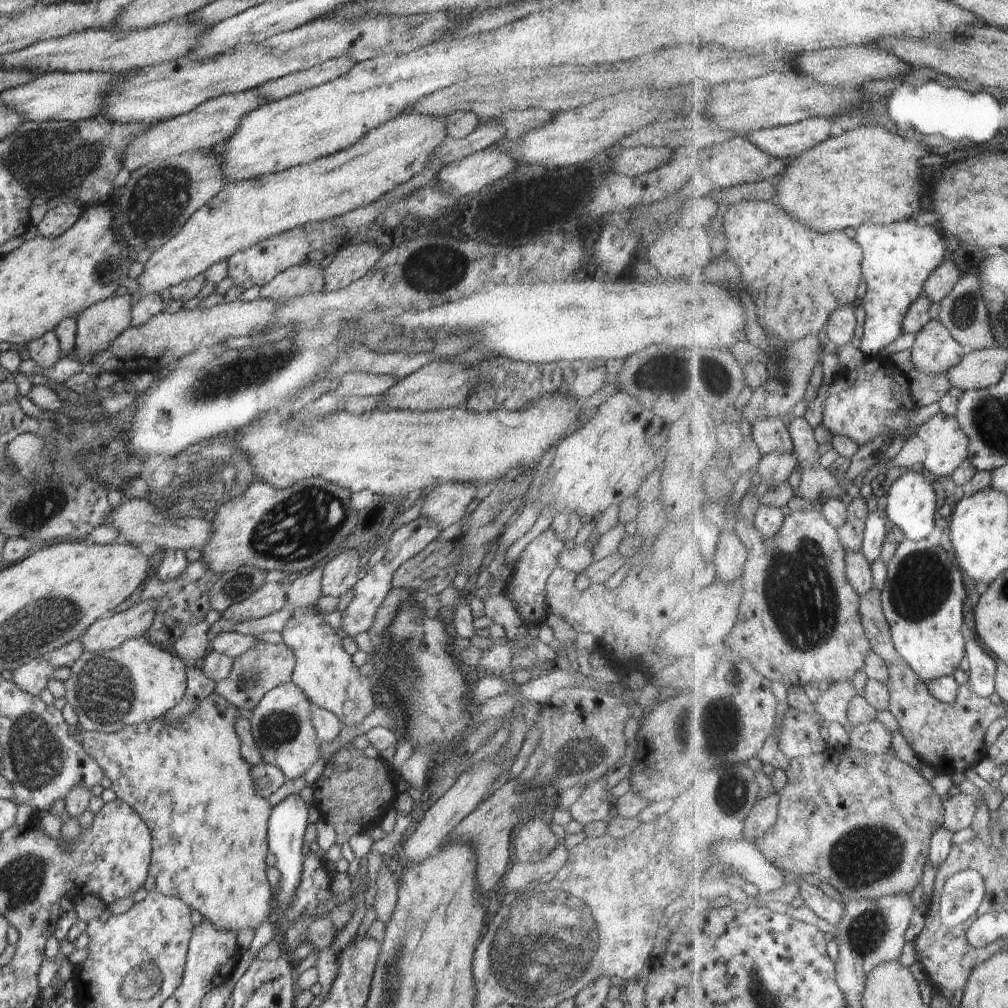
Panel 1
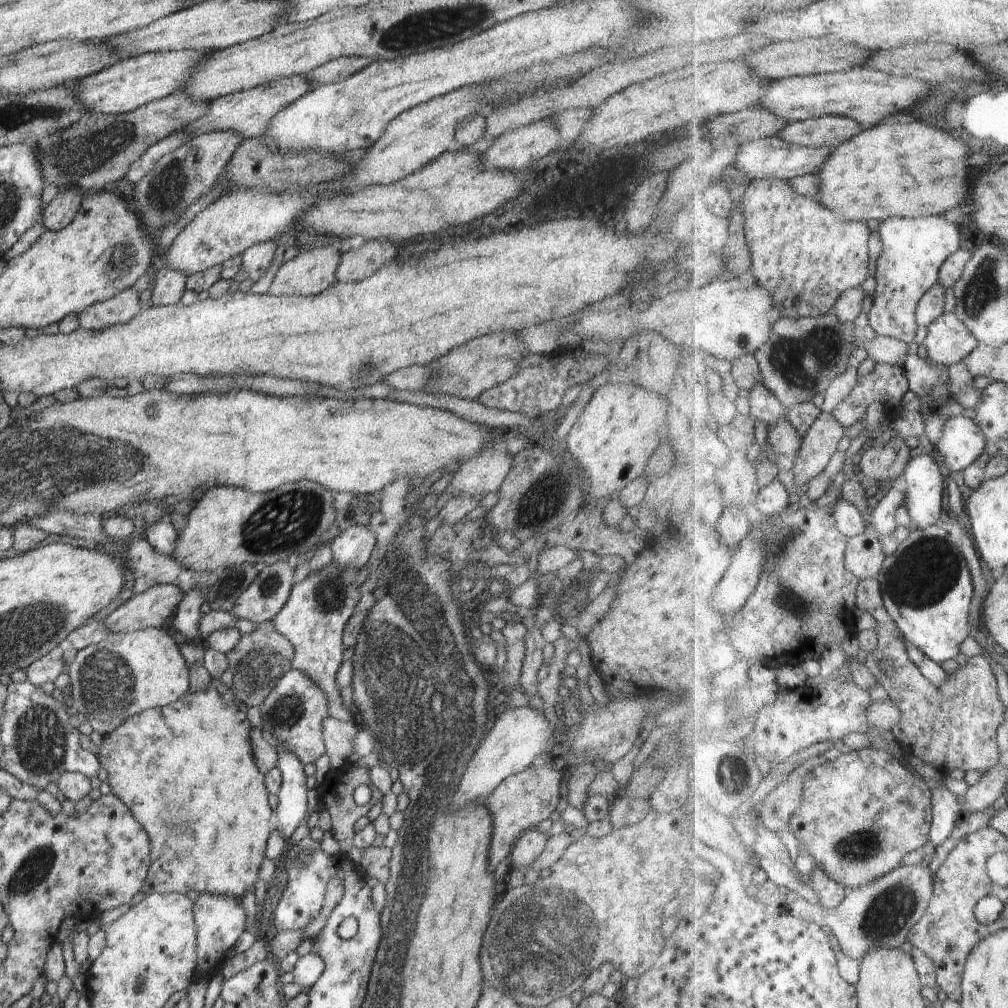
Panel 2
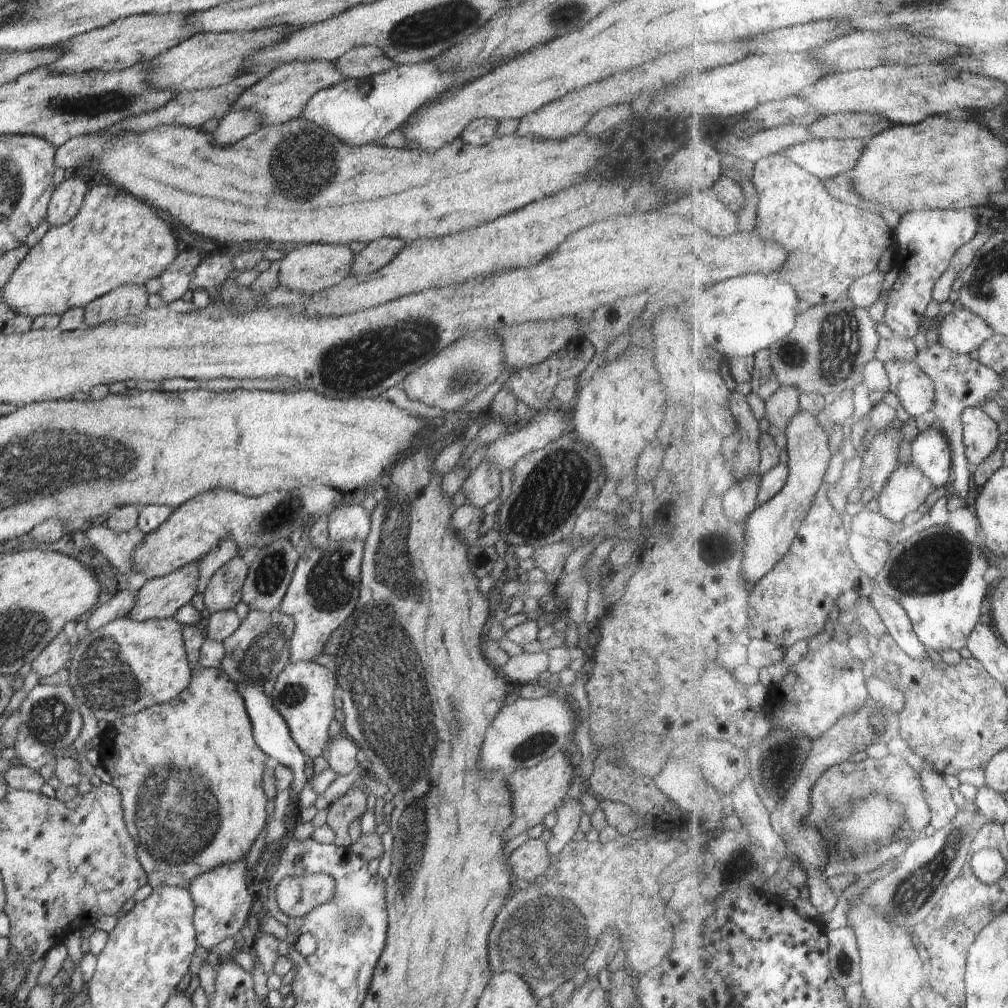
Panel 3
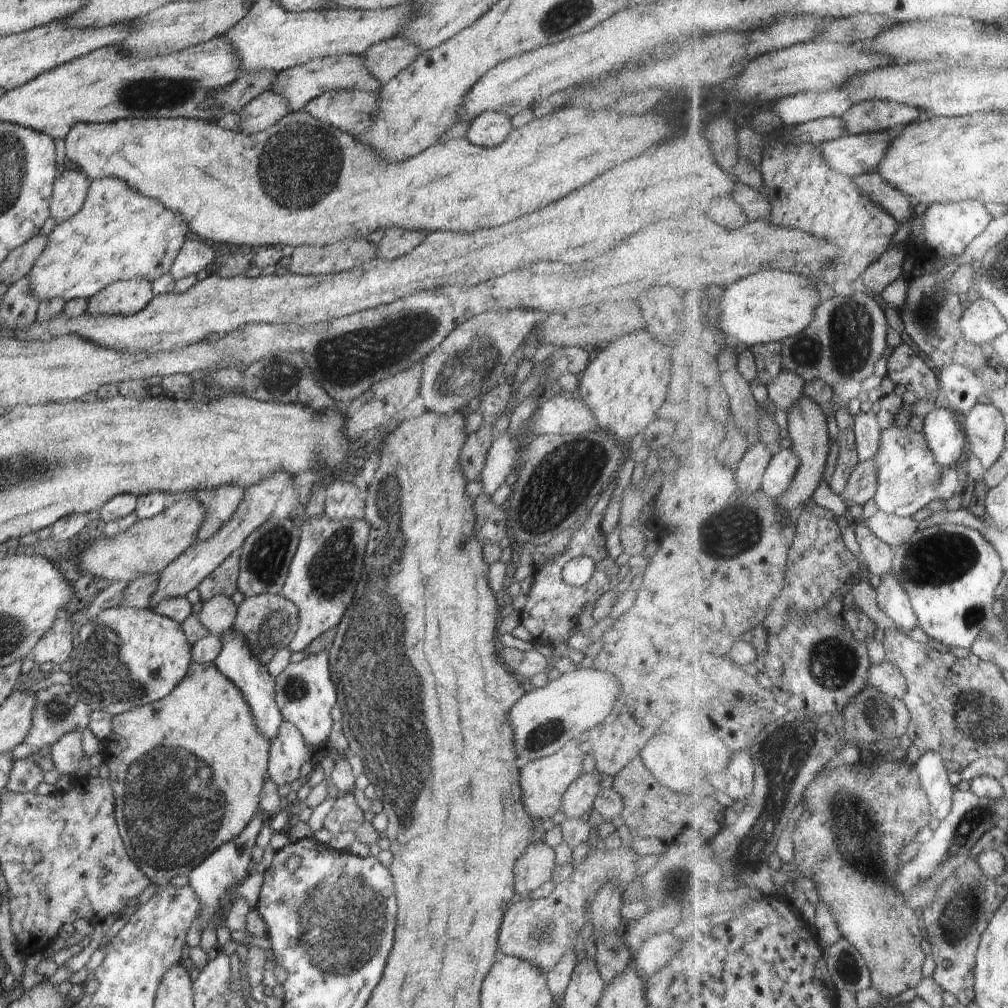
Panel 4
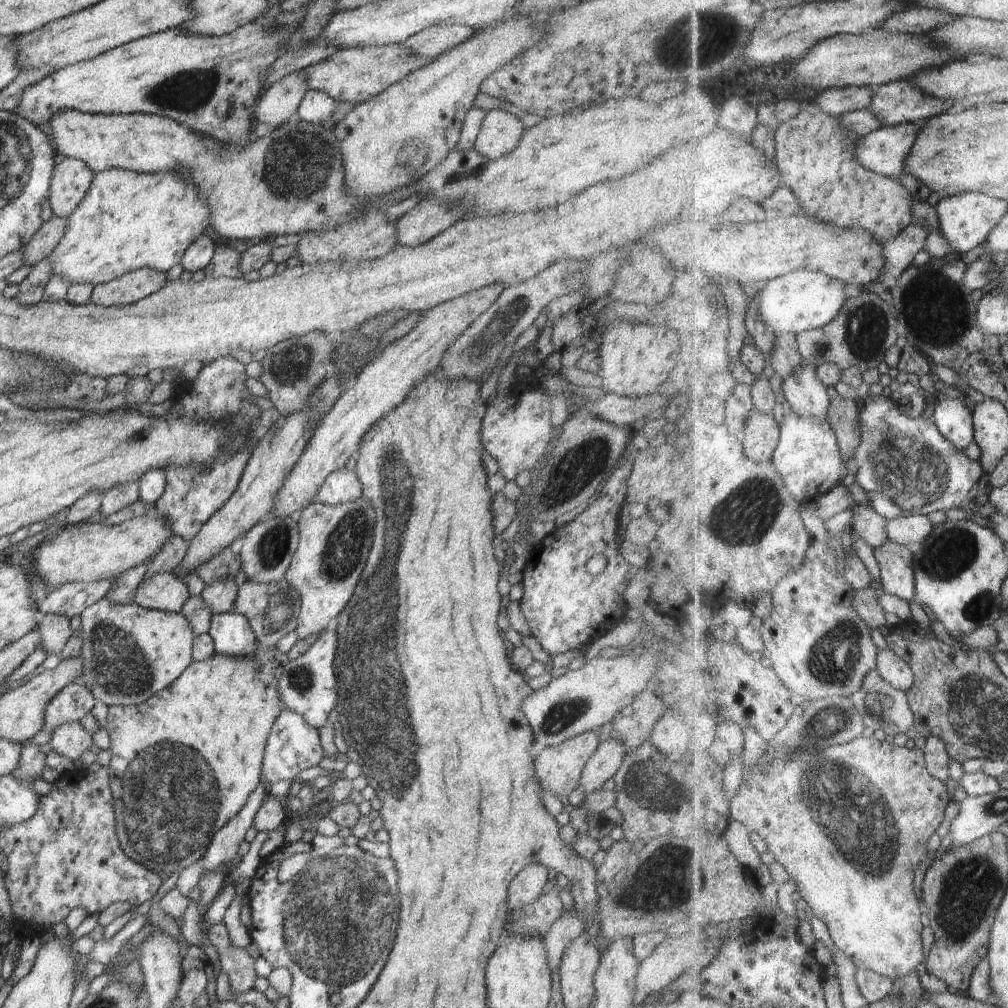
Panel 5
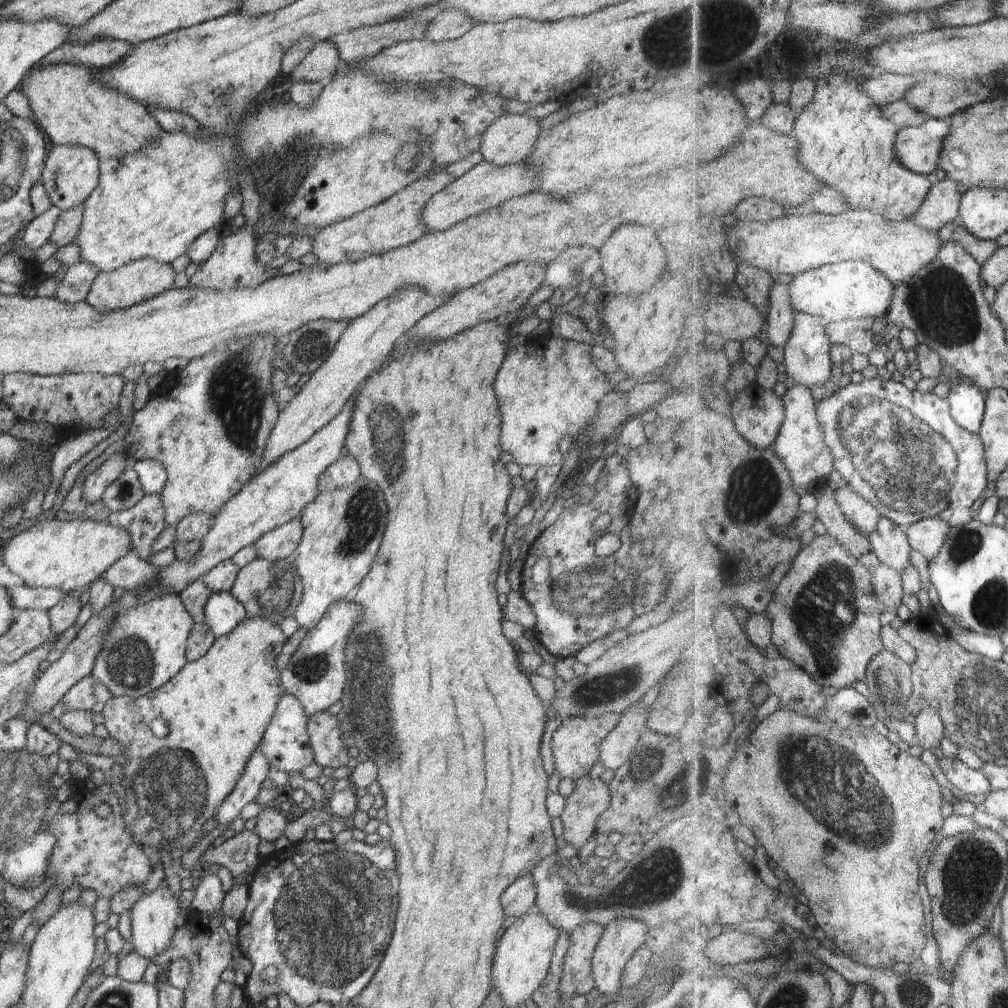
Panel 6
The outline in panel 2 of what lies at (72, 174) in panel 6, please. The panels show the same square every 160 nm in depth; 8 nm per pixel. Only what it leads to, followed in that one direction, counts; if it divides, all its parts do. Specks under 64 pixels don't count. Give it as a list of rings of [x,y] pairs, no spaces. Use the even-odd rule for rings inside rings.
[[[65,189],[43,209],[42,224],[48,231],[59,231],[68,226],[79,211],[84,193],[76,189]]]

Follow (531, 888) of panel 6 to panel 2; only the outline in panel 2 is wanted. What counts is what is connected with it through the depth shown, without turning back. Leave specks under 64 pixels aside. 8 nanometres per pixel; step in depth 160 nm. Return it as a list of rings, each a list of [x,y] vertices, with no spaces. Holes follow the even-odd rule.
[[[530,829],[520,835],[509,854],[511,869],[526,869],[546,848],[549,838],[537,829]]]

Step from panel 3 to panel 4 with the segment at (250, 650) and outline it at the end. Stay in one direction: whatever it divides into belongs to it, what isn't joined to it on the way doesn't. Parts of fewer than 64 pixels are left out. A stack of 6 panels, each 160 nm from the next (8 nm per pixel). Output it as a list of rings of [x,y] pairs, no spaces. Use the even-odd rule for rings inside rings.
[[[268,593],[244,597],[237,607],[233,628],[245,636],[252,654],[267,666],[280,648],[292,642],[299,625],[298,608],[286,597]]]

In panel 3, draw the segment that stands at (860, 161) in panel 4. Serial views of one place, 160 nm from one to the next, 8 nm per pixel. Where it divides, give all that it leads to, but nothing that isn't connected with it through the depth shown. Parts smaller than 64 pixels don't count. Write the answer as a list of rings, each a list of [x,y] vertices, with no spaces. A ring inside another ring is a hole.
[[[814,139],[794,145],[780,153],[811,173],[836,178],[844,172],[854,170],[864,154],[870,140]]]

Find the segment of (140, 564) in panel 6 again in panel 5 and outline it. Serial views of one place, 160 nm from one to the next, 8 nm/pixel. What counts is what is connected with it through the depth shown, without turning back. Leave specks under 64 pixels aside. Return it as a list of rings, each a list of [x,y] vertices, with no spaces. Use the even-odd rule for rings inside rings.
[[[161,572],[142,579],[134,602],[147,609],[180,613],[189,594],[187,585],[173,572]],[[112,579],[103,581],[74,581],[56,587],[48,592],[42,602],[35,602],[39,616],[59,614],[71,619],[82,614],[82,611],[92,603],[99,601],[117,584]]]

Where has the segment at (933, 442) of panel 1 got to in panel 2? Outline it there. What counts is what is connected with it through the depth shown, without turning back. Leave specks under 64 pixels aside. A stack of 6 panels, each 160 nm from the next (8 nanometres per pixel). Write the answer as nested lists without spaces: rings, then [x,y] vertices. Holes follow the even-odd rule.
[[[964,415],[948,419],[945,437],[936,445],[950,470],[965,472],[987,452],[984,429],[972,418]]]

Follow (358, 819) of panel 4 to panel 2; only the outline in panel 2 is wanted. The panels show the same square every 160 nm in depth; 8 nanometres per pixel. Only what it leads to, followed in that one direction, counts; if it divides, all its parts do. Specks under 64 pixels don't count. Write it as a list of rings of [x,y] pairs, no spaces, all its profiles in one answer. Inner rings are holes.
[[[346,766],[335,773],[329,772],[321,786],[318,788],[320,806],[330,813],[332,825],[331,832],[344,853],[346,853],[346,850],[350,851],[353,847],[352,839],[356,834],[354,832],[354,822],[356,822],[358,818],[366,816],[370,808],[372,808],[376,802],[382,802],[382,793],[372,784],[367,770],[366,767],[357,767],[354,770],[350,770],[350,768],[347,769]],[[361,784],[368,786],[372,792],[370,800],[365,805],[358,805],[354,801],[354,797],[352,797],[354,789]]]

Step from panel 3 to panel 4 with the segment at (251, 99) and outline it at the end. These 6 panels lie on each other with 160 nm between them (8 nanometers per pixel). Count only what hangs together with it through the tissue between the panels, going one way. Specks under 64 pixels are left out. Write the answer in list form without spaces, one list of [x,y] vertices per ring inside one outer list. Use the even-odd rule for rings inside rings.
[[[330,55],[281,71],[274,81],[272,91],[284,95],[289,100],[291,112],[294,112],[303,110],[310,100],[328,91],[376,93],[381,86],[381,82],[368,70],[362,55]]]

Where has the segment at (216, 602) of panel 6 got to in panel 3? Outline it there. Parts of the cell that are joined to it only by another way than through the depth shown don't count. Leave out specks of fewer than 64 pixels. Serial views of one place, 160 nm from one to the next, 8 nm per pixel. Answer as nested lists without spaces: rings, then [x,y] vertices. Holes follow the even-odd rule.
[[[237,684],[238,692],[244,699],[245,707],[252,723],[253,737],[256,744],[267,754],[272,763],[280,763],[292,769],[293,783],[291,784],[291,796],[300,794],[307,782],[306,774],[306,761],[308,757],[298,748],[296,742],[291,737],[288,725],[280,713],[274,708],[270,697],[264,693],[263,687],[255,684]]]

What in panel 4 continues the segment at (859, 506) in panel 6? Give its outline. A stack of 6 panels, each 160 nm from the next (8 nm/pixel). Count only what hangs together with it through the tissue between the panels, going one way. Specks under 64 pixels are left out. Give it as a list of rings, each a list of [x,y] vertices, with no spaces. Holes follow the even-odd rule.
[[[866,522],[857,528],[856,536],[862,550],[862,558],[875,581],[892,572],[895,548],[876,536]]]

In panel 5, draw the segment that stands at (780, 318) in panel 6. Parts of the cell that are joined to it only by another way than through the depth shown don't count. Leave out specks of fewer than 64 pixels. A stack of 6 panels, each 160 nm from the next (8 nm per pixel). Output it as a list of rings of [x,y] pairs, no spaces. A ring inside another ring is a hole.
[[[782,333],[777,337],[772,364],[776,373],[782,378],[782,382],[804,364],[797,336],[794,333]]]

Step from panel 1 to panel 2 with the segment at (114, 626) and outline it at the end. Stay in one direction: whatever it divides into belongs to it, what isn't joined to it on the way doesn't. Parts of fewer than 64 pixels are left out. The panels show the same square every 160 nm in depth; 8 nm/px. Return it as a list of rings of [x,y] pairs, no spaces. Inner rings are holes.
[[[159,584],[135,594],[103,620],[110,633],[164,627],[167,618],[183,599],[183,592],[171,584]]]

